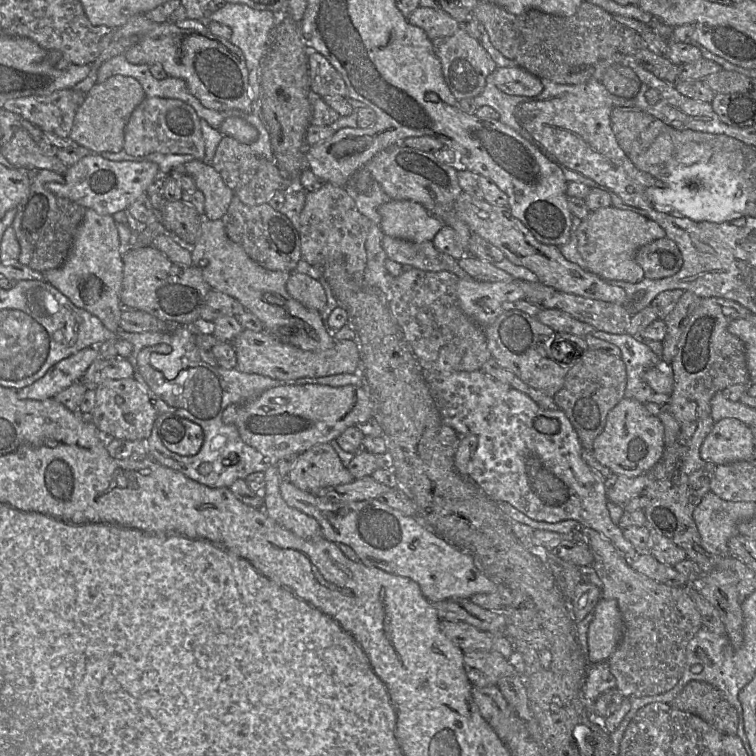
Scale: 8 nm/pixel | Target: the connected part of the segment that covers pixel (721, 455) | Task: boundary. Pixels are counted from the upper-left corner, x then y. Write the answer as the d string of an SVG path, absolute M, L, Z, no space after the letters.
M733 418L714 423L700 447L700 457L714 466L747 461L754 451L750 427Z

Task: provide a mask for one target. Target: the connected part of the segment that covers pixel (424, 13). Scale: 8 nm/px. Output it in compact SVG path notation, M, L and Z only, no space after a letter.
M419 6L407 20L424 30L431 41L439 37L451 36L459 29L457 21L439 8Z

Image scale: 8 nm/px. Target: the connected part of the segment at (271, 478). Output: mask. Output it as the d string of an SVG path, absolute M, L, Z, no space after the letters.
M269 466L264 472L265 487L264 511L277 524L305 539L318 539L323 537L318 521L300 510L290 507L280 492L282 481L276 466Z

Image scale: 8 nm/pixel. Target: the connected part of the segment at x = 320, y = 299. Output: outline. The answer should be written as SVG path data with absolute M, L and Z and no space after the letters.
M293 272L286 283L288 294L308 309L322 312L326 308L327 296L323 286L308 275Z

